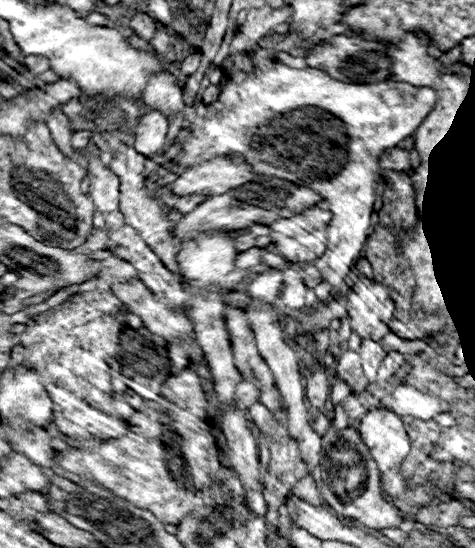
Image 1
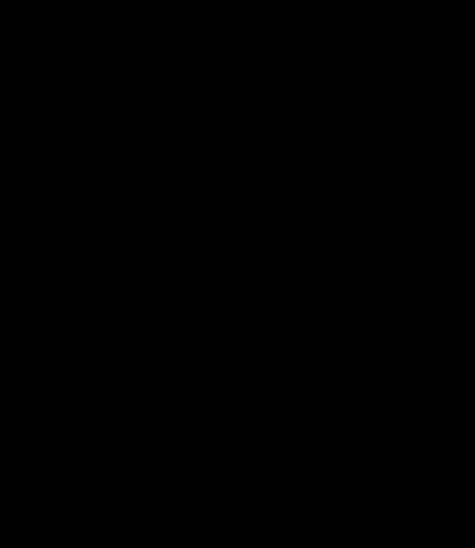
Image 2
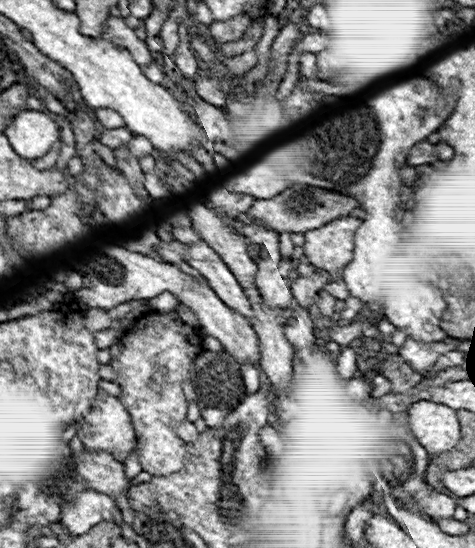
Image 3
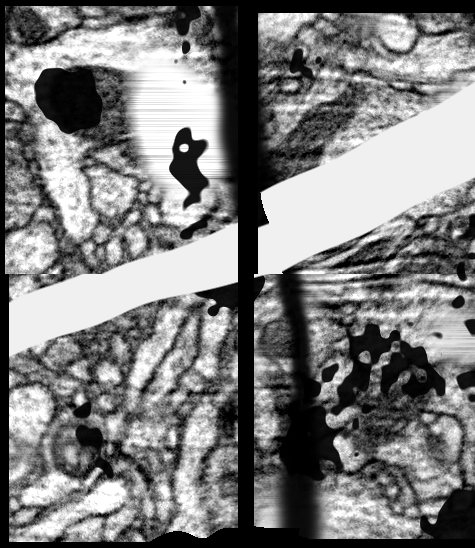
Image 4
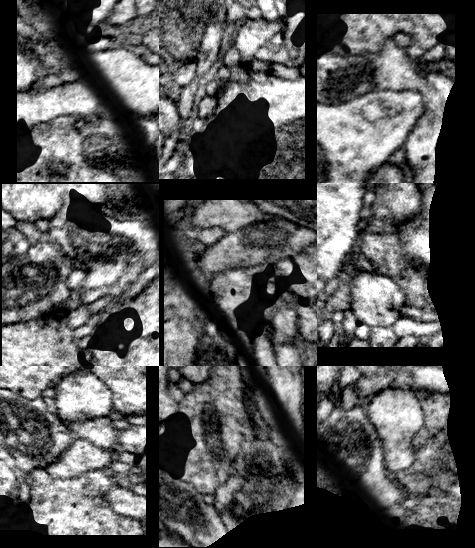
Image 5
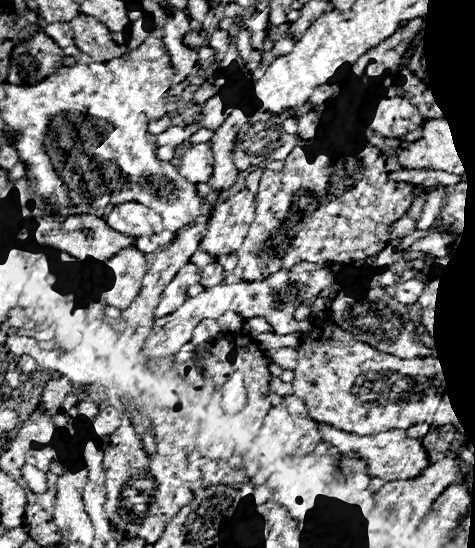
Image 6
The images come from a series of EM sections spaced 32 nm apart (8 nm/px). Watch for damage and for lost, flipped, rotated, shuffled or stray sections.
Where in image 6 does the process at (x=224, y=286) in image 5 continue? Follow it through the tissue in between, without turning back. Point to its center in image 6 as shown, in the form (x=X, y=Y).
(x=124, y=272)

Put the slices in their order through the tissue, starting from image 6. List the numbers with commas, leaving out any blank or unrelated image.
6, 3, 4, 1, 5

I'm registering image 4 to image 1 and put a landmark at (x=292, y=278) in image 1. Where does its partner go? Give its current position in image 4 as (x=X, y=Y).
(x=118, y=235)

